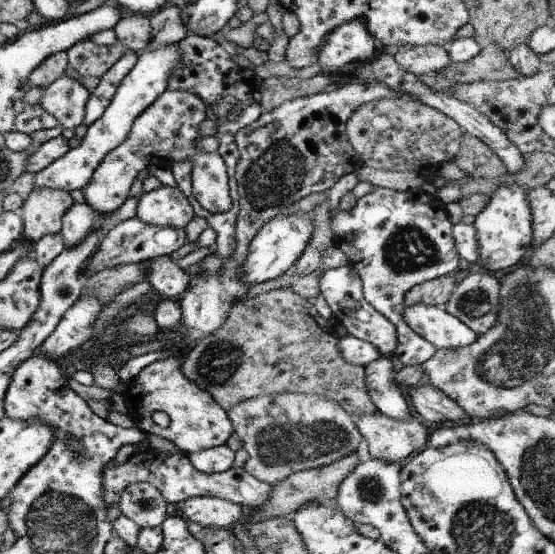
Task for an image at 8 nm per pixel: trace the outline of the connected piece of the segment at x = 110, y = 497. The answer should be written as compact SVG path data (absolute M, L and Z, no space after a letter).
M154 449L135 450L123 464L113 466L113 462L105 464L101 470L101 488L103 488L103 504L105 510L109 506L117 506L119 494L131 484L151 484L157 492L161 493L164 501L169 505L183 502L191 497L208 496L220 498L233 504L249 506L249 508L261 507L261 504L269 498L271 485L265 484L245 472L243 467L231 467L219 473L203 473L192 467L188 455L183 453L163 454Z

